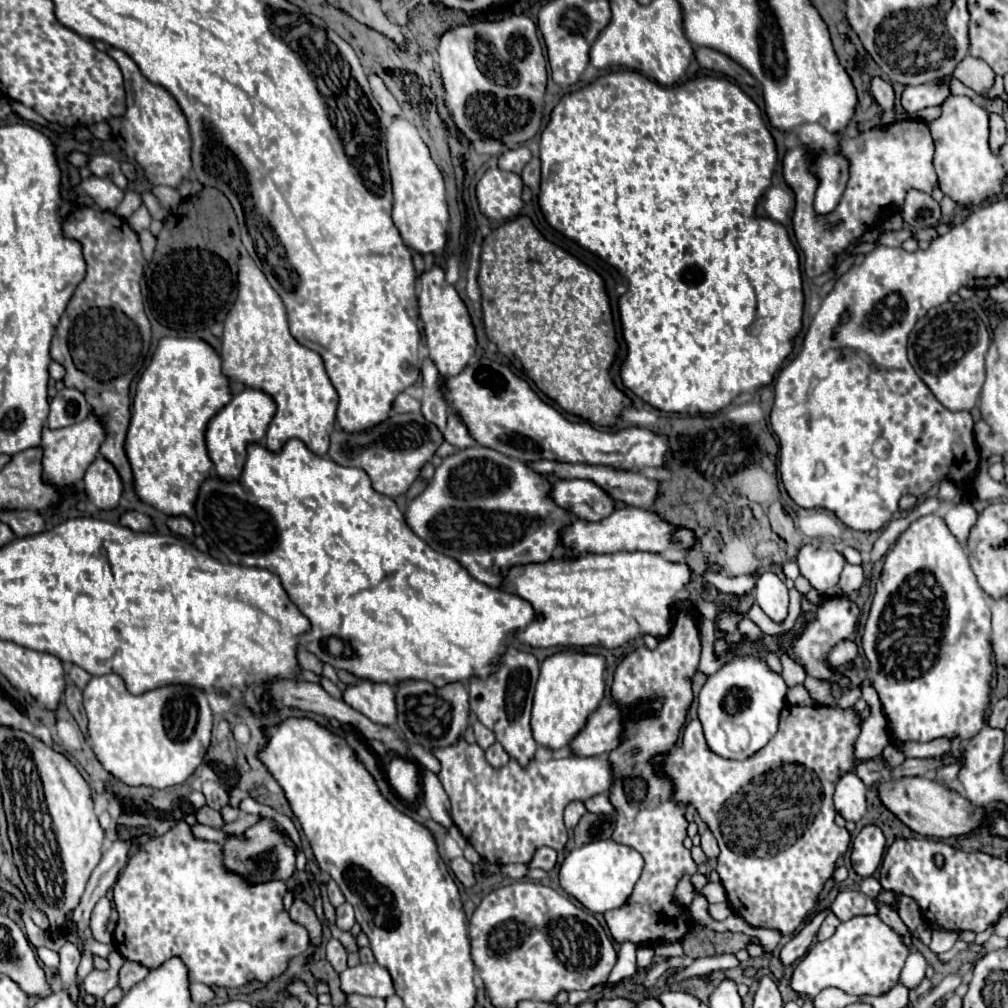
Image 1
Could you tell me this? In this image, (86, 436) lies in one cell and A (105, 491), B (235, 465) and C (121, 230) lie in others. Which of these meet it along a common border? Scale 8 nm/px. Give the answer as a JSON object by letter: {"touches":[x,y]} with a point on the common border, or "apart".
{"A":{"touches":[87,467]},"B":"apart","C":{"touches":[102,425]}}

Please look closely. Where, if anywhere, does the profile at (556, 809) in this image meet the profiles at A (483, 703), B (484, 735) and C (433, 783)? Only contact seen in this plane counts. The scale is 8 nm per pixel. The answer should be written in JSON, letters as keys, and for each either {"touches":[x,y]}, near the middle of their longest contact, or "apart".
{"A":{"touches":[522,763]},"B":{"touches":[480,746]},"C":{"touches":[448,797]}}

